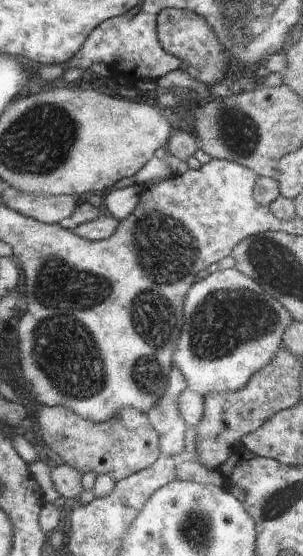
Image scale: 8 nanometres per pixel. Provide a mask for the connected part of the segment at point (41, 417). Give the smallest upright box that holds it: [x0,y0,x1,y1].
[35,404,162,482]

